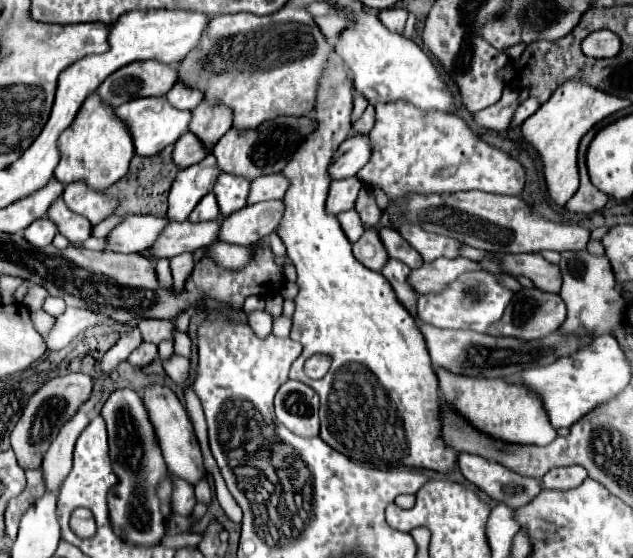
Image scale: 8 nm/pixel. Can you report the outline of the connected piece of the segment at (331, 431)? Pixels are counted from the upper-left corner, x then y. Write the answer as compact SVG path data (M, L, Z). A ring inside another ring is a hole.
M328 59L322 77L318 79L314 133L298 145L282 175L290 181L284 195L284 215L276 227L278 237L286 245L288 257L298 271L298 295L294 299L296 309L292 317L290 337L302 343L300 357L290 367L290 379L310 385L320 395L320 437L338 453L372 465L396 465L396 467L416 467L432 469L438 473L452 473L458 461L458 453L450 449L442 439L442 403L438 397L438 377L432 369L430 355L424 337L418 329L416 319L408 309L396 299L390 283L376 271L370 271L360 261L354 259L350 241L346 239L340 223L334 215L326 213L326 195L330 187L330 177L326 173L334 151L350 135L352 123L352 79L344 63ZM314 353L326 353L332 357L330 371L314 381L304 375L304 361Z

